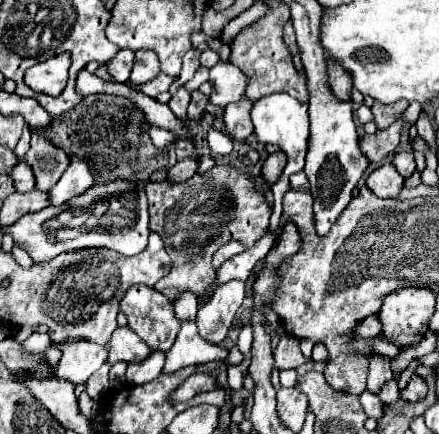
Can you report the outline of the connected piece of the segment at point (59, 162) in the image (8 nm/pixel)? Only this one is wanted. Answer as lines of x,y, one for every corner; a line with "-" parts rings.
43,136
31,138
31,148
23,156
23,160
31,166
39,190
53,188
53,184
59,182
61,174
69,164
69,156
51,140
43,140

